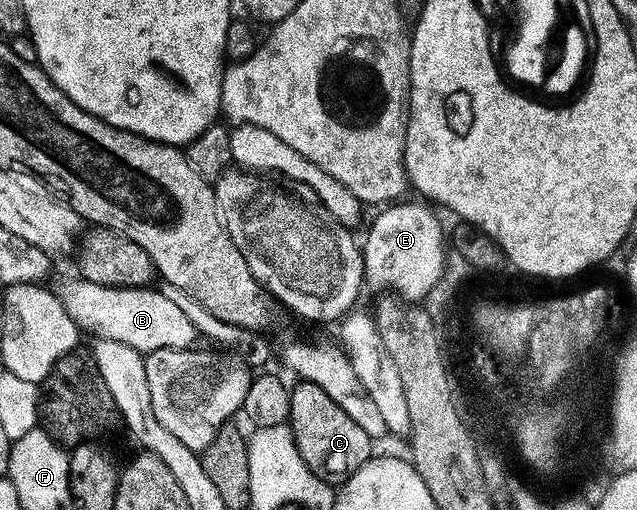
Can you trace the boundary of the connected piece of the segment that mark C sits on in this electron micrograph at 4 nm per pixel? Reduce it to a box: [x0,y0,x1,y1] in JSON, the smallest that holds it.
[288,381,372,484]

